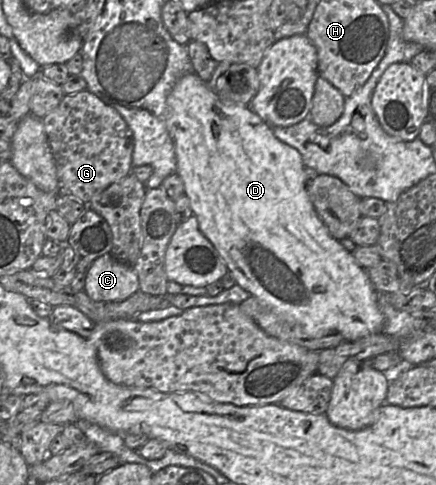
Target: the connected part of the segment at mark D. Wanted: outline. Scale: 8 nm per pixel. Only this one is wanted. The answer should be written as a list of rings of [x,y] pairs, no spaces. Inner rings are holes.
[[[195,72],[188,73],[177,81],[167,97],[166,104],[166,123],[174,143],[177,159],[175,173],[183,181],[184,193],[190,201],[190,206],[197,218],[200,231],[218,251],[236,283],[275,312],[285,318],[291,318],[311,337],[339,333],[343,337],[343,341],[352,342],[382,332],[384,316],[378,305],[379,293],[373,287],[366,269],[359,265],[351,252],[346,250],[339,240],[330,235],[315,211],[306,189],[305,166],[300,153],[277,139],[273,134],[272,126],[263,121],[249,106],[223,104],[209,89],[207,82],[200,79]]]

